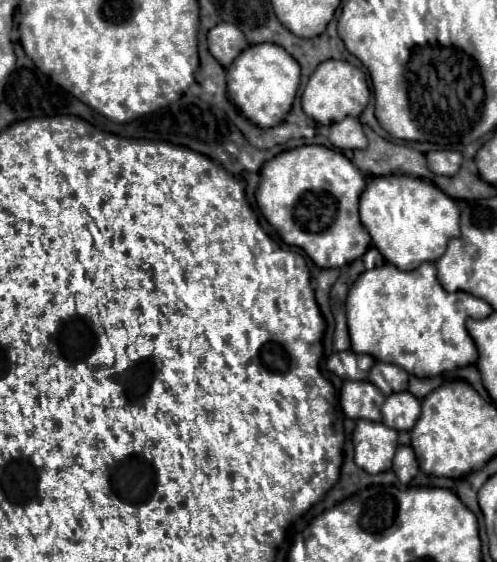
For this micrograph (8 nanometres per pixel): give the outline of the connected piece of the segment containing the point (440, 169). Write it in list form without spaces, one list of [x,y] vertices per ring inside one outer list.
[[[435,150],[435,152],[429,152],[429,170],[433,174],[439,174],[439,176],[455,176],[459,172],[459,166],[461,166],[461,152],[455,152],[455,150]]]

